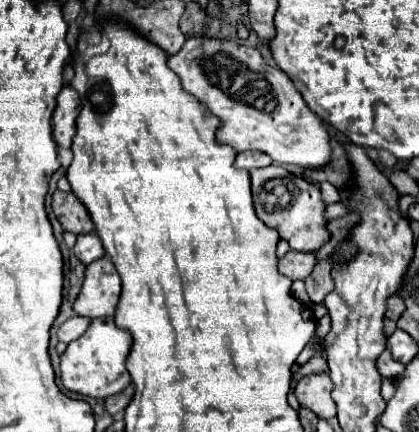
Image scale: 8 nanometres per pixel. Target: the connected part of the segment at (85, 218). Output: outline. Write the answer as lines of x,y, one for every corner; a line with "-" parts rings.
57,190
53,194
53,210
59,216
61,226
73,234
89,234
95,230
95,224
83,206
83,202
75,194
67,194

